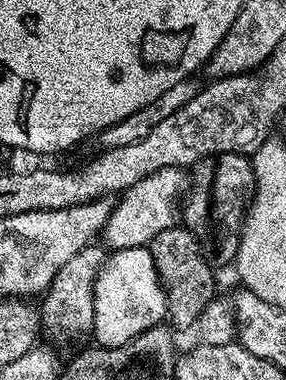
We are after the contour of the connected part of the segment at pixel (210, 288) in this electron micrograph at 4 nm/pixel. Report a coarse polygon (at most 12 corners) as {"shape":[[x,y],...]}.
{"shape":[[183,225],[149,241],[173,328],[217,298],[216,275]]}

